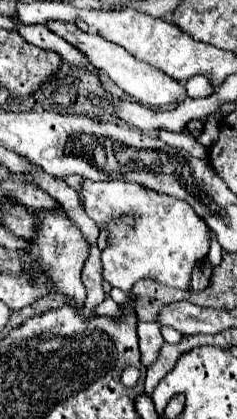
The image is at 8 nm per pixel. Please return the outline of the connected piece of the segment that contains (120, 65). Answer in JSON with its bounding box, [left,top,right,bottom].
[46,21,186,107]

